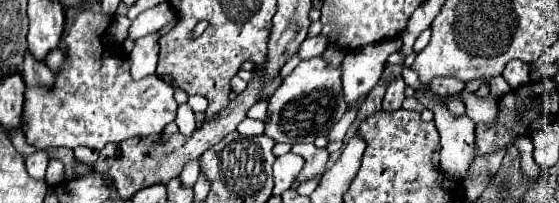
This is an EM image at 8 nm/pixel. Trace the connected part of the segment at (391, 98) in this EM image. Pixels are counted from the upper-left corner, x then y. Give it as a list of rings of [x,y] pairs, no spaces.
[[[399,77],[399,79],[393,79],[387,87],[387,93],[385,93],[385,99],[383,99],[383,111],[395,111],[395,109],[401,109],[401,103],[405,99],[405,81]]]

